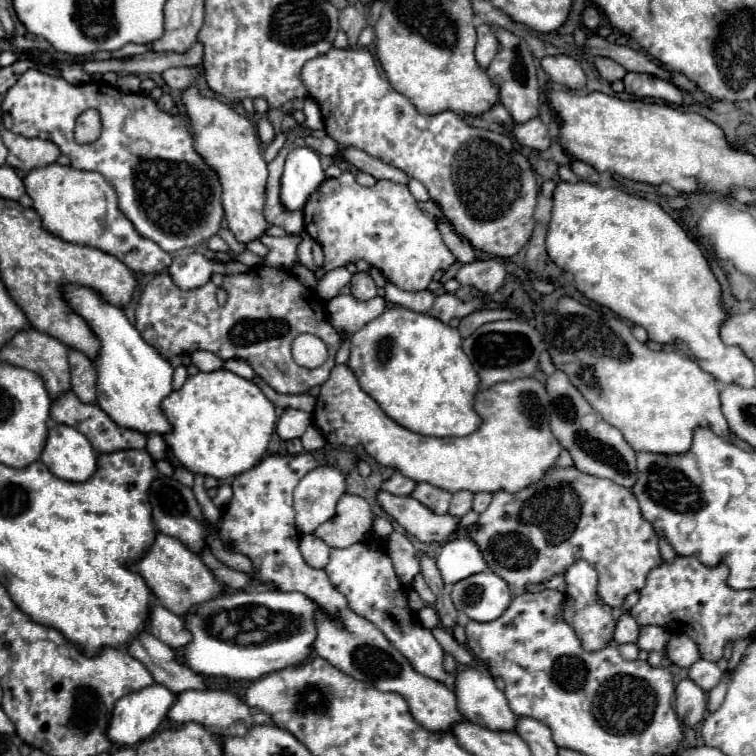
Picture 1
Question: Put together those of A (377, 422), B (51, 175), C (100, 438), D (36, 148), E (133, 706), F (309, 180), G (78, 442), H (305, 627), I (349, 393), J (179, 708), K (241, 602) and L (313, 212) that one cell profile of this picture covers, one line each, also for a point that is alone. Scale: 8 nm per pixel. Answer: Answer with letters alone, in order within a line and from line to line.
A I
B
C
D
E
F
G
H K
J
L

